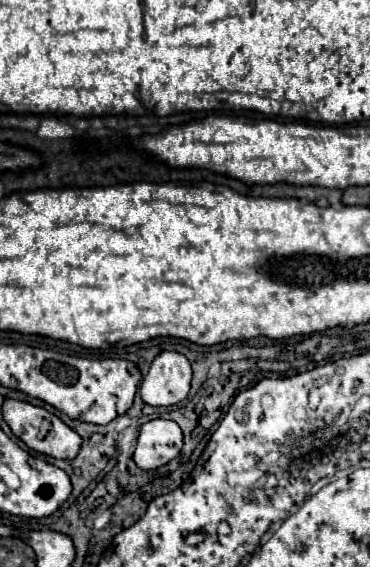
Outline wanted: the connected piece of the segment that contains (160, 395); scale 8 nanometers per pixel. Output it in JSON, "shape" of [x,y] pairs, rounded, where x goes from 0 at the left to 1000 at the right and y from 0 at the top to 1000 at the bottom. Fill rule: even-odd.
{"shape":[[[432,621],[384,670],[384,705],[405,716],[470,716],[514,691],[519,649],[481,621]]]}

